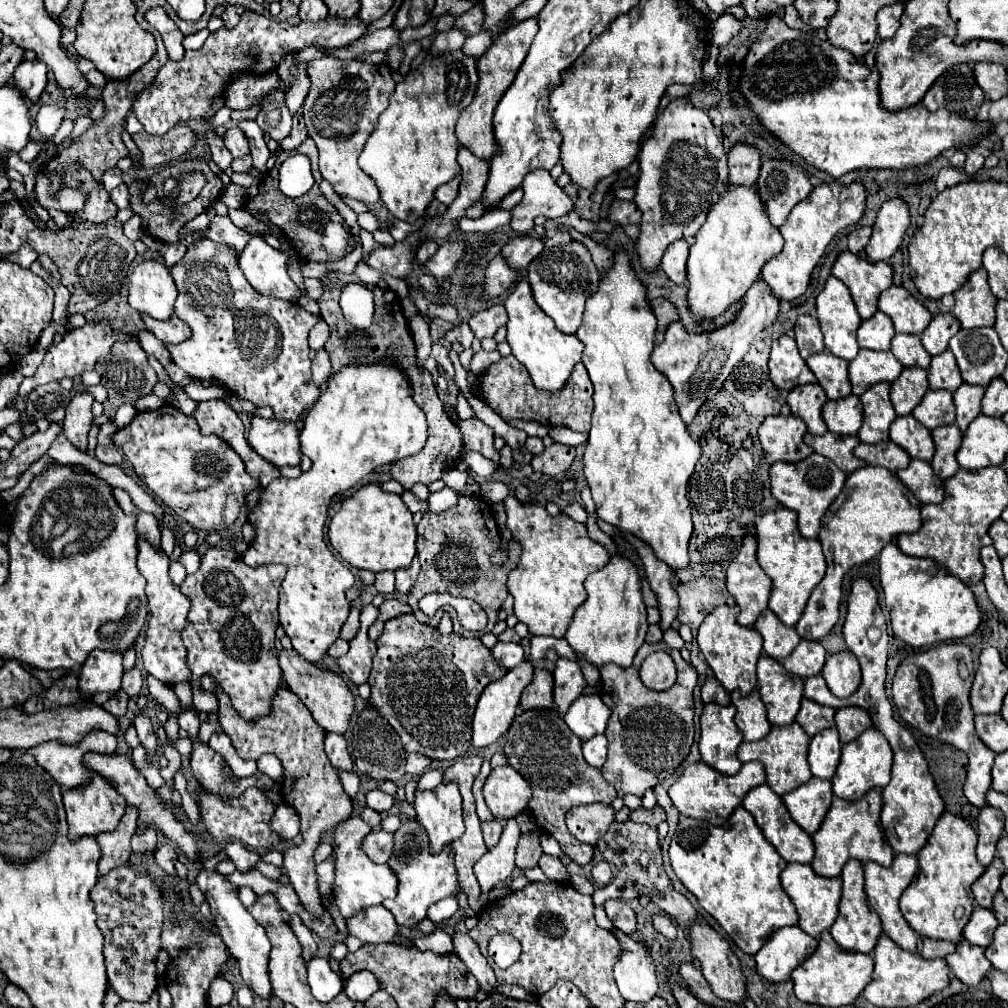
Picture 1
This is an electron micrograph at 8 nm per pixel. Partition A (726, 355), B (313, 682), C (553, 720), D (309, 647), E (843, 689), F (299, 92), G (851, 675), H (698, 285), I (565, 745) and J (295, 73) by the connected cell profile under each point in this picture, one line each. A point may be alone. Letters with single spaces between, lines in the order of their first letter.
A
B
C I
D
E G
F J
H

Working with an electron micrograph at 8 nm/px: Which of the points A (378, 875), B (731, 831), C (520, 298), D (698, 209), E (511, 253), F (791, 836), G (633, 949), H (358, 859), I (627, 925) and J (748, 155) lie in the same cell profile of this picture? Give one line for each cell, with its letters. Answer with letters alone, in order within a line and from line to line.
A H
B
C
D
E
F
G
I
J

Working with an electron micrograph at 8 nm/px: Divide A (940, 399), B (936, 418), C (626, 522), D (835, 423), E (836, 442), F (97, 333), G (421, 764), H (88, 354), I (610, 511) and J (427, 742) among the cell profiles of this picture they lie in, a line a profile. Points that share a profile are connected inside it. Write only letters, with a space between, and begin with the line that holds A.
A B
C I
D
E
F H
G
J

